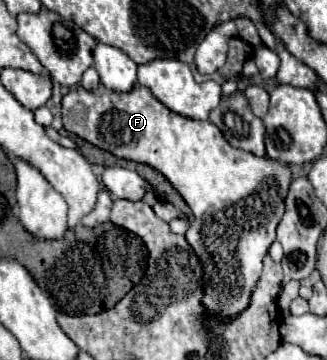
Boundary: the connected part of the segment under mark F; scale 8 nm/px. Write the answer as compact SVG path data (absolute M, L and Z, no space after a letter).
M99 84L95 90L85 90L83 86L71 88L63 96L61 118L67 132L77 134L79 138L111 152L113 156L153 166L177 188L195 216L185 238L199 254L199 260L205 268L207 286L203 304L211 314L223 318L229 318L231 314L243 310L243 306L247 306L249 302L251 286L255 286L255 278L259 278L261 274L261 260L275 240L277 226L285 212L285 198L291 186L289 164L233 148L213 122L193 120L169 110L153 96L149 88L141 84L135 84L129 92L115 92L103 84Z

